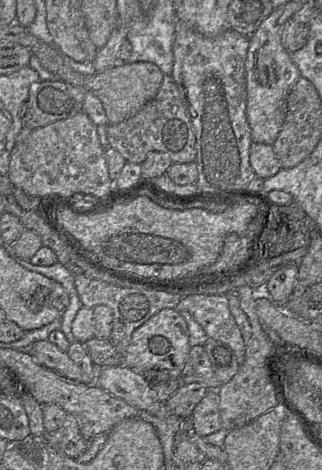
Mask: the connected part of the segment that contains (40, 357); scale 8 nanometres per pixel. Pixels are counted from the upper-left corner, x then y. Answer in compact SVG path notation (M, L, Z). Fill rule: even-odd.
M49 340L36 341L28 347L28 352L36 363L46 367L70 383L91 384L91 378L69 357Z

